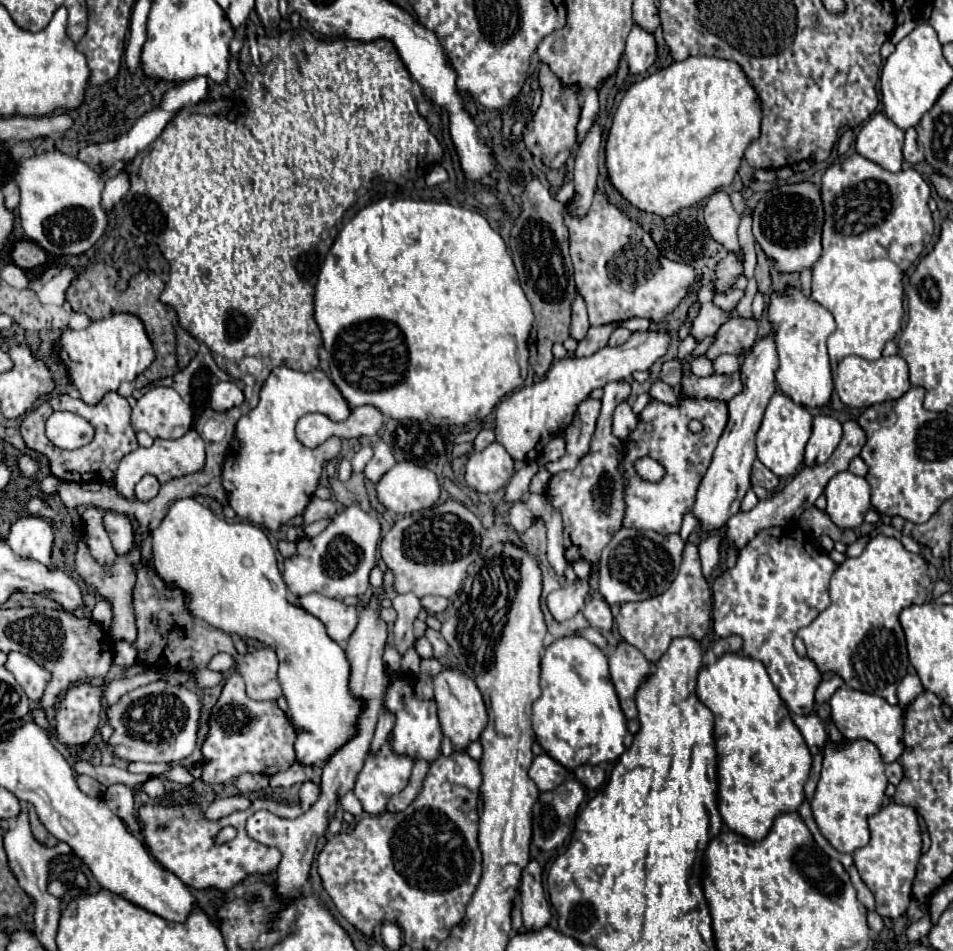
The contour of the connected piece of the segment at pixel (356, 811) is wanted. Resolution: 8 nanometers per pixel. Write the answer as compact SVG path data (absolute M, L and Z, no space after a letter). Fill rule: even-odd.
M345 793L345 795L341 797L341 807L343 807L345 811L353 813L355 817L361 817L361 815L363 815L363 807L361 807L359 799L357 799L353 793Z

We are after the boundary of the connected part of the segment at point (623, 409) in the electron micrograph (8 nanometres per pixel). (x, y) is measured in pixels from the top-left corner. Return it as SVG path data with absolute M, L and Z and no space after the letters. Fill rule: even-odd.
M627 403L619 405L619 409L615 409L615 415L613 415L613 435L625 441L629 433L635 429L635 425L637 425L637 415L633 415L631 407Z

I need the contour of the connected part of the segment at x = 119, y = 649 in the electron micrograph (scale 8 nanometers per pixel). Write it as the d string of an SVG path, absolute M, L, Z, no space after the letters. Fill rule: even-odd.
M121 641L115 645L113 662L120 666L132 666L136 662L137 650L126 642Z

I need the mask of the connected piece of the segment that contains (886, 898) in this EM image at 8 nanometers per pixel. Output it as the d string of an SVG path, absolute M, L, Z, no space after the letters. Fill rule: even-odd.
M891 803L869 817L871 841L853 853L855 867L875 897L875 907L881 917L897 919L911 903L915 869L921 857L921 827L917 809L911 805Z

